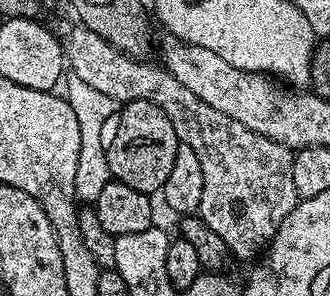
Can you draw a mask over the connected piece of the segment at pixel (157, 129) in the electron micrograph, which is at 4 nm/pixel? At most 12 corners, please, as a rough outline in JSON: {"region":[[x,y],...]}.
{"region":[[152,101],[103,125],[116,182],[160,192],[177,134]]}

